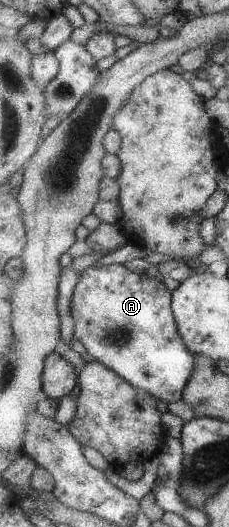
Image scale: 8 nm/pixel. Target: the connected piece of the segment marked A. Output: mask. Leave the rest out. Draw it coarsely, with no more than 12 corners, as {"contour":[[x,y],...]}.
{"contour":[[86,268],[70,301],[91,360],[166,404],[197,369],[161,279]]}

